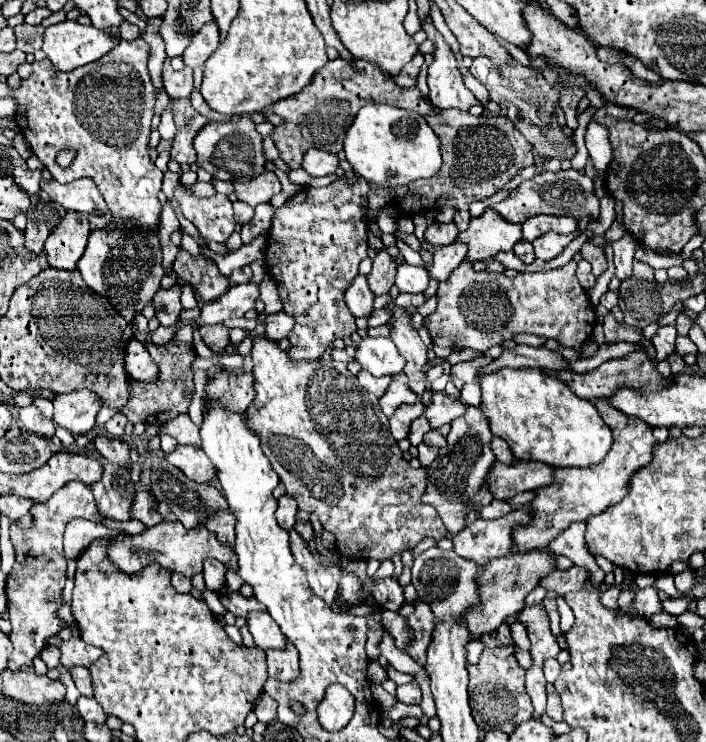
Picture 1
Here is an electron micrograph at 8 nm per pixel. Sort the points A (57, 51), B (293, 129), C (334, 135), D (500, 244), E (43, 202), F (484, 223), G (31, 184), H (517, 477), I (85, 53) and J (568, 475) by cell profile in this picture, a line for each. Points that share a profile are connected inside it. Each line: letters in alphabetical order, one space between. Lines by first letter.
A I
B C
D F
E
G
H
J

